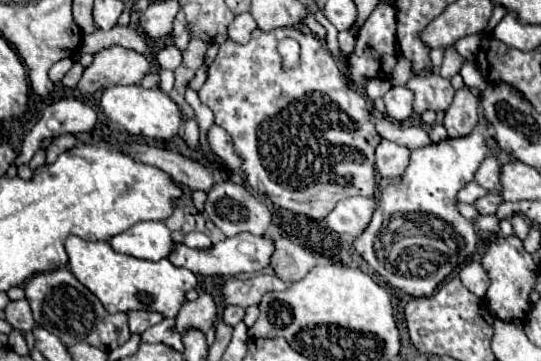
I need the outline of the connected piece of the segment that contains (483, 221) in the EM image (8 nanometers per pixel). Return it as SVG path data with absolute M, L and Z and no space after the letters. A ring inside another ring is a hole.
M479 216L477 220L473 220L481 230L487 230L487 232L499 232L499 218L497 216Z

